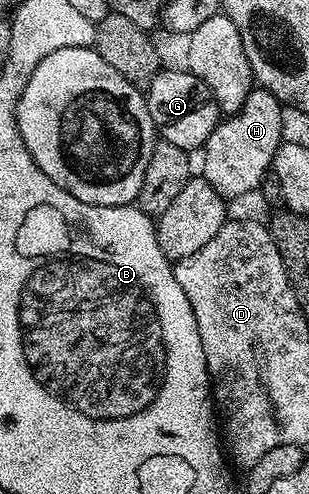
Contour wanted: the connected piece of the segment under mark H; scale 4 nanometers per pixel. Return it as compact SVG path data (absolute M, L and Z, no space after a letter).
M255 87L247 95L241 110L226 116L215 127L215 131L211 131L200 154L200 172L222 197L245 197L252 189L253 192L260 190L265 172L271 168L273 157L283 140L281 105L282 102L274 93Z

